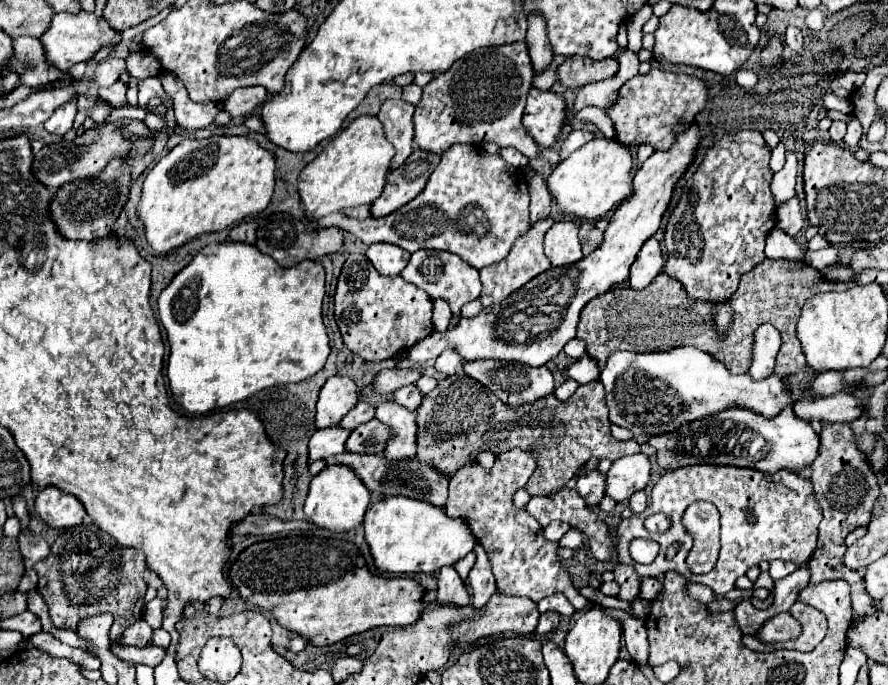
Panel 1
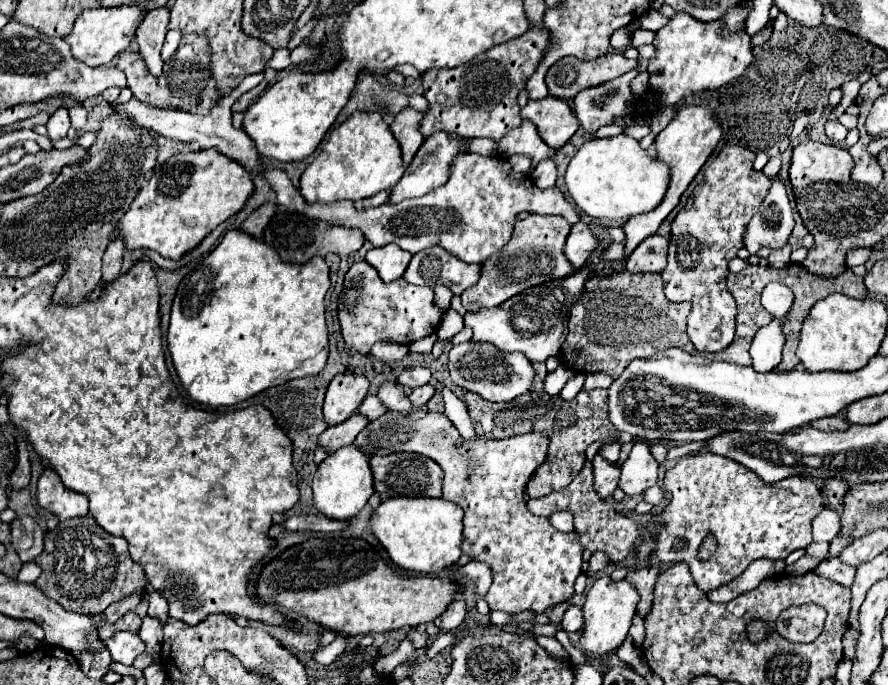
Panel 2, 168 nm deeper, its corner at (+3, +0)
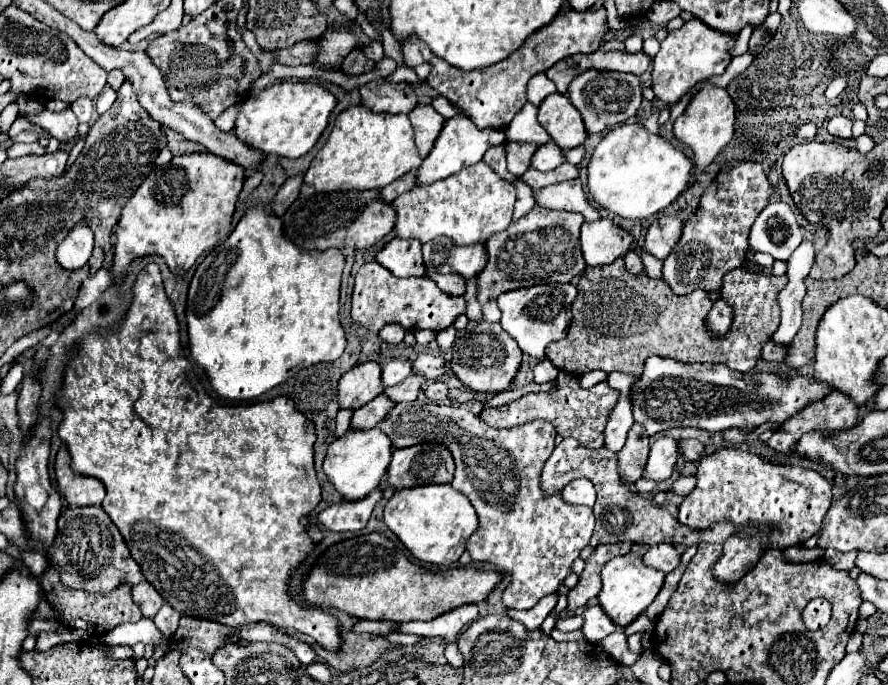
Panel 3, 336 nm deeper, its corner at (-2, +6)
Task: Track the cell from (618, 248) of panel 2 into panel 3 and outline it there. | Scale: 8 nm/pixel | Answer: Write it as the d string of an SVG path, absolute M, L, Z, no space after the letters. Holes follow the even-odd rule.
M629 252L629 254L625 256L625 268L629 268L631 274L643 274L643 272L645 272L641 256L635 254L635 252Z

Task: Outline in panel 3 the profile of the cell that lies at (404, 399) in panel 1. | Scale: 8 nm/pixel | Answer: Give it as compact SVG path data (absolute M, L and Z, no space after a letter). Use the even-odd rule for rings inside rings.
M431 382L427 388L425 388L425 396L431 400L431 402L443 402L449 398L449 388L445 382Z

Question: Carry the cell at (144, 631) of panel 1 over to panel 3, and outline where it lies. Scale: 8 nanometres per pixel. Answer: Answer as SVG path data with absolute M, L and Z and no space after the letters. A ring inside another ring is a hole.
M47 568L45 574L41 576L41 586L47 594L49 604L53 604L53 610L59 614L59 620L67 628L85 630L89 634L101 636L101 634L113 630L113 626L119 626L123 622L137 622L143 618L139 606L131 598L131 586L127 586L127 584L117 586L117 590L113 590L113 594L85 594L83 590L63 586L57 568Z

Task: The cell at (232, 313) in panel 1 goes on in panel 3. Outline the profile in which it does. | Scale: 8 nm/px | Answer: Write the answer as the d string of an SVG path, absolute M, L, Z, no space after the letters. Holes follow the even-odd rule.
M263 202L253 204L245 212L245 216L239 220L237 228L233 230L233 234L223 244L213 248L205 256L205 260L197 266L195 276L191 280L191 286L189 286L189 298L187 298L187 324L189 324L191 356L199 366L203 366L203 370L207 372L207 376L209 376L215 392L219 394L219 398L223 398L227 402L257 398L257 396L265 394L267 390L279 386L281 382L285 382L293 374L297 374L297 370L303 370L303 368L307 368L311 364L317 364L317 362L337 360L343 354L343 350L347 346L345 330L339 322L339 286L341 286L343 268L345 268L345 258L343 258L339 248L329 248L329 250L319 252L319 250L301 250L299 246L293 246L293 242L289 242L289 238L285 238L281 218L275 216L273 210L267 208Z

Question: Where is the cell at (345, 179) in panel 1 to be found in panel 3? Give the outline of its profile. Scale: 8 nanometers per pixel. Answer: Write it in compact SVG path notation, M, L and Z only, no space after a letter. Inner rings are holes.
M359 104L349 106L337 116L325 146L305 174L305 184L313 186L317 192L385 188L403 174L417 170L421 162L407 114L375 114Z

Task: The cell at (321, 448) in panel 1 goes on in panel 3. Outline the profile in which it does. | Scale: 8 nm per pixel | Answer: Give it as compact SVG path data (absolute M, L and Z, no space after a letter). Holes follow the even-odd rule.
M385 394L373 398L369 404L355 410L353 420L351 420L351 428L357 428L357 430L375 428L377 422L381 422L393 406L395 406L395 402L391 398L385 398Z

